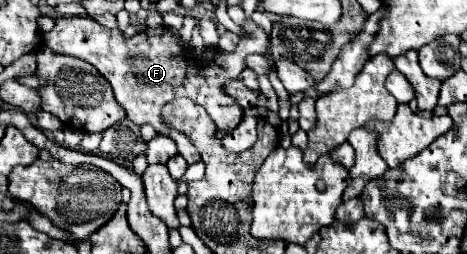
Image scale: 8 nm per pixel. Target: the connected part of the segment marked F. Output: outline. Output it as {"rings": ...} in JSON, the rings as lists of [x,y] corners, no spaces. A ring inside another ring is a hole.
{"rings":[[[68,17],[68,19],[56,19],[56,25],[52,31],[44,33],[44,43],[54,53],[62,55],[74,55],[88,63],[92,63],[112,85],[116,101],[126,109],[126,115],[136,125],[152,125],[156,133],[166,135],[174,139],[178,145],[178,155],[186,159],[186,163],[200,161],[200,155],[192,147],[191,141],[176,129],[166,127],[160,121],[162,107],[176,99],[176,95],[192,99],[196,105],[202,105],[206,113],[216,123],[216,129],[222,133],[230,133],[238,127],[242,121],[242,109],[240,105],[224,93],[224,85],[232,79],[238,79],[240,71],[246,67],[244,59],[250,53],[264,53],[268,45],[266,33],[248,19],[244,23],[246,37],[240,39],[234,53],[220,53],[218,49],[206,49],[204,59],[196,61],[194,53],[190,55],[188,49],[184,49],[180,43],[170,41],[170,31],[166,27],[150,29],[136,33],[132,39],[124,39],[124,35],[118,29],[102,29],[98,23],[94,23],[88,17]]]}

